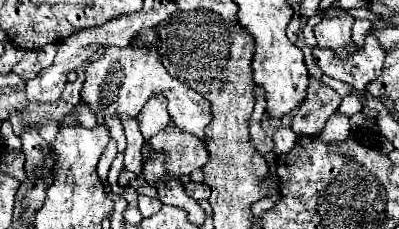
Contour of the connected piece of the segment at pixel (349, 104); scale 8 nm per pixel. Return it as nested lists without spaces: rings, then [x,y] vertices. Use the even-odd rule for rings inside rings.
[[[354,95],[344,97],[344,101],[342,101],[342,103],[340,103],[340,107],[336,109],[336,113],[346,115],[346,117],[352,117],[352,115],[354,115],[354,113],[358,113],[358,111],[362,111],[362,103],[360,103]]]

